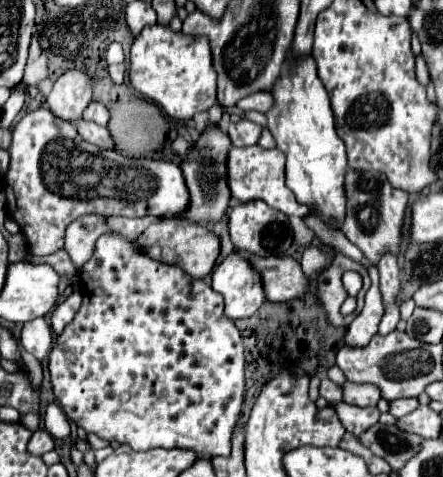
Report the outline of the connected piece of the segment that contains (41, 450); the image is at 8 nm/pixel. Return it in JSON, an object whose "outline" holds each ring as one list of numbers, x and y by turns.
{"outline":[[39,429,39,431,33,433,33,437,29,439,27,449,29,449,31,455,41,457,41,455,53,451,53,437,51,437,47,431,41,431,41,429]]}

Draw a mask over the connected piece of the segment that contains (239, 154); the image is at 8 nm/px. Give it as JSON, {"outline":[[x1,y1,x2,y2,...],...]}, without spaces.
{"outline":[[251,145,251,147,243,147,243,149,231,147,227,153,227,185,231,189,233,199,237,199,241,203,261,199,269,207,273,207,285,215,305,217,311,213,305,205,297,203,295,195,285,185,285,155,281,155,279,149,263,149,259,145]]}

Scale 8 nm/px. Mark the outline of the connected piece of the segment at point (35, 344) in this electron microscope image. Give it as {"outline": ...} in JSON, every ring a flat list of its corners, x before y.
{"outline":[[45,317,33,319,21,329,21,345,35,355,39,361,45,359,51,351,51,327]]}

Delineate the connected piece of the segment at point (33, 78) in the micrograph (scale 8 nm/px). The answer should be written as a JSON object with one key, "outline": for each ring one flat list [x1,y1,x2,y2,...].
{"outline":[[35,35,33,41,31,41,31,47,29,47,29,61,27,61,27,67,25,67,25,77,23,77,23,81,25,81,27,85,39,85,39,83,43,83,47,77,49,77,47,57,41,53,41,47,39,47,37,35]]}

